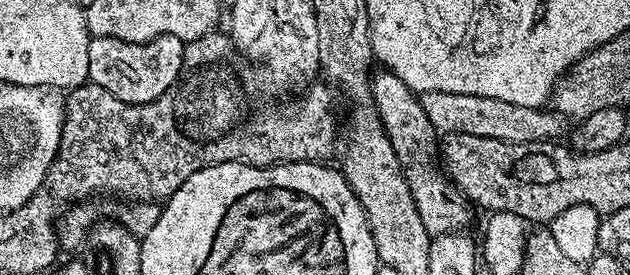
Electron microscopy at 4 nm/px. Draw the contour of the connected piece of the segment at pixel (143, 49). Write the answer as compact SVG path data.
M159 35L145 43L122 41L114 37L93 37L90 41L90 73L88 82L114 93L118 101L127 103L149 103L170 85L176 83L182 69L182 53L185 40L173 35Z

